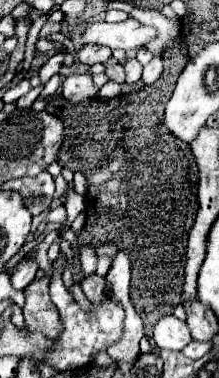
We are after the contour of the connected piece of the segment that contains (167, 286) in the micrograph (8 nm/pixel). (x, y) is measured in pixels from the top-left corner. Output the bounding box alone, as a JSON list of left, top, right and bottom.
[47,40,199,338]

